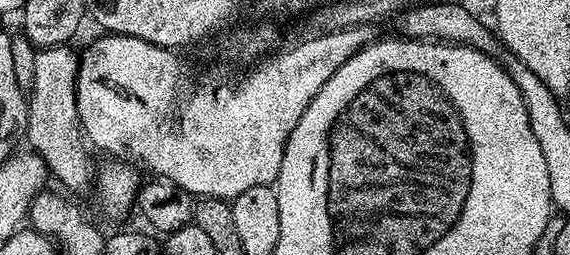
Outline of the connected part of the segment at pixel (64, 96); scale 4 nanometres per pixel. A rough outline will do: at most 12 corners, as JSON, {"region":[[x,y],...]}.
{"region":[[36,54],[26,141],[68,189],[92,173],[76,107],[80,59]]}

